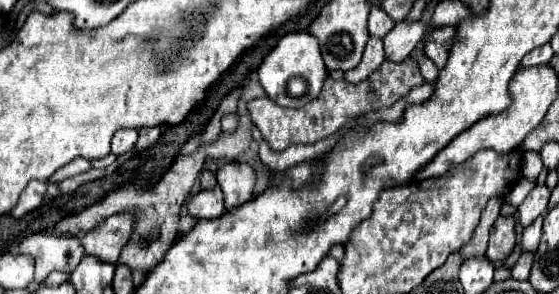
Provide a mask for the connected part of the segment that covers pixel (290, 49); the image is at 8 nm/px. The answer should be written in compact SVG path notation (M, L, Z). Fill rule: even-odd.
M290 32L286 36L282 36L282 40L276 44L276 48L272 48L272 52L262 60L262 64L258 68L258 78L260 78L262 88L266 90L266 96L270 100L274 100L278 106L290 106L290 108L302 108L304 104L312 102L320 94L326 74L328 72L326 72L322 56L320 56L318 40L308 32ZM296 76L304 78L306 86L308 86L300 98L292 98L286 94L288 80L296 78Z

